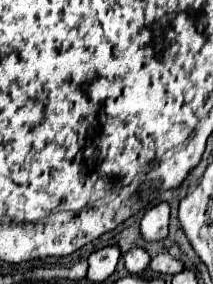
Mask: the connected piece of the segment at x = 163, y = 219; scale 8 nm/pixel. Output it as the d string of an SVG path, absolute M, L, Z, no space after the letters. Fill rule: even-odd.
M160 202L142 216L140 232L148 242L162 240L168 236L168 224L170 224L170 204Z

